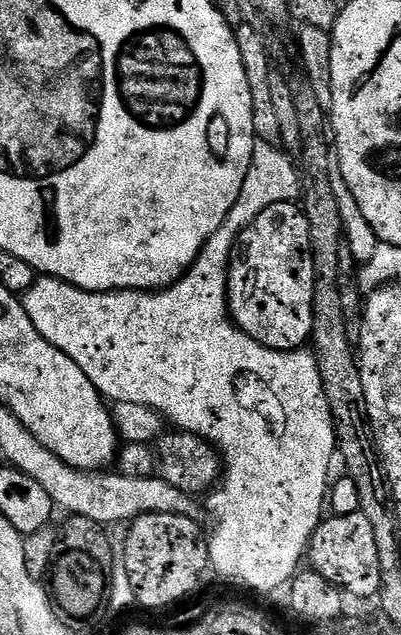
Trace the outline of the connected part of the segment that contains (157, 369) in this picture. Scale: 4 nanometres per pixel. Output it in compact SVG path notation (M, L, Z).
M257 141L250 161L250 173L246 177L238 201L234 201L234 209L230 209L227 221L212 234L210 241L206 241L206 245L201 249L199 257L192 262L188 272L171 287L158 291L84 291L61 279L38 277L34 285L30 285L30 289L22 296L26 313L30 321L34 321L38 333L42 333L42 337L46 337L50 345L62 349L62 353L66 353L66 357L70 357L70 361L74 361L74 365L78 365L78 369L82 369L82 373L90 377L90 381L105 400L112 403L134 401L134 405L146 405L154 409L167 422L169 419L173 428L202 437L216 448L222 460L222 478L219 480L218 489L207 496L207 499L209 498L208 507L206 503L207 514L209 511L213 521L216 522L216 528L213 529L212 535L210 531L210 538L207 540L208 561L213 572L216 570L222 578L233 579L234 582L241 583L252 591L276 591L296 575L301 566L299 563L302 563L305 558L312 534L315 533L316 526L322 522L322 516L325 514L323 511L326 511L326 496L330 490L328 470L332 467L332 455L334 459L338 451L336 427L332 424L330 405L322 389L322 377L318 373L316 356L308 349L275 351L263 347L233 323L228 309L228 268L232 262L232 250L236 247L236 240L240 238L241 231L252 224L254 217L258 217L262 209L270 209L270 205L275 203L299 200L302 195L300 180L300 172L291 154L285 153L280 147Z

